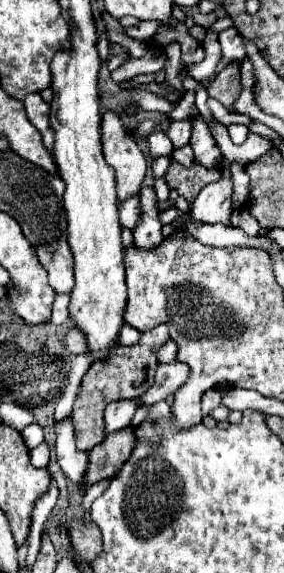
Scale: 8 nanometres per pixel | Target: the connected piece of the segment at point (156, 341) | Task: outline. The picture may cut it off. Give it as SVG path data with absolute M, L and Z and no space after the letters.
M157 325L155 329L143 331L139 343L125 347L125 345L117 345L111 353L107 361L95 361L89 371L85 373L81 385L79 385L79 393L75 397L75 405L73 405L73 413L71 413L71 421L75 427L75 441L77 441L77 449L91 453L91 449L95 445L99 445L107 433L105 433L105 421L103 421L103 411L111 401L121 401L127 397L137 397L143 395L155 379L155 371L157 371L157 351L159 347L163 347L169 341L169 331L167 325Z

